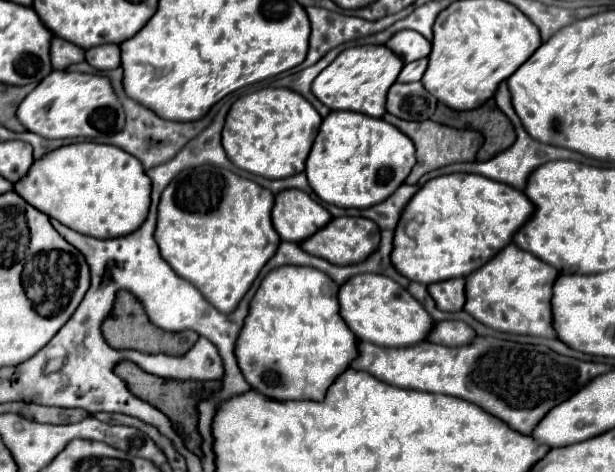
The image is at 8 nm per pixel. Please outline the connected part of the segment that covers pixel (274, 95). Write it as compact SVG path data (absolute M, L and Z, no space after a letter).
M266 87L240 97L232 105L222 131L222 145L238 169L268 179L284 179L304 171L320 123L322 117L300 93L284 87Z

